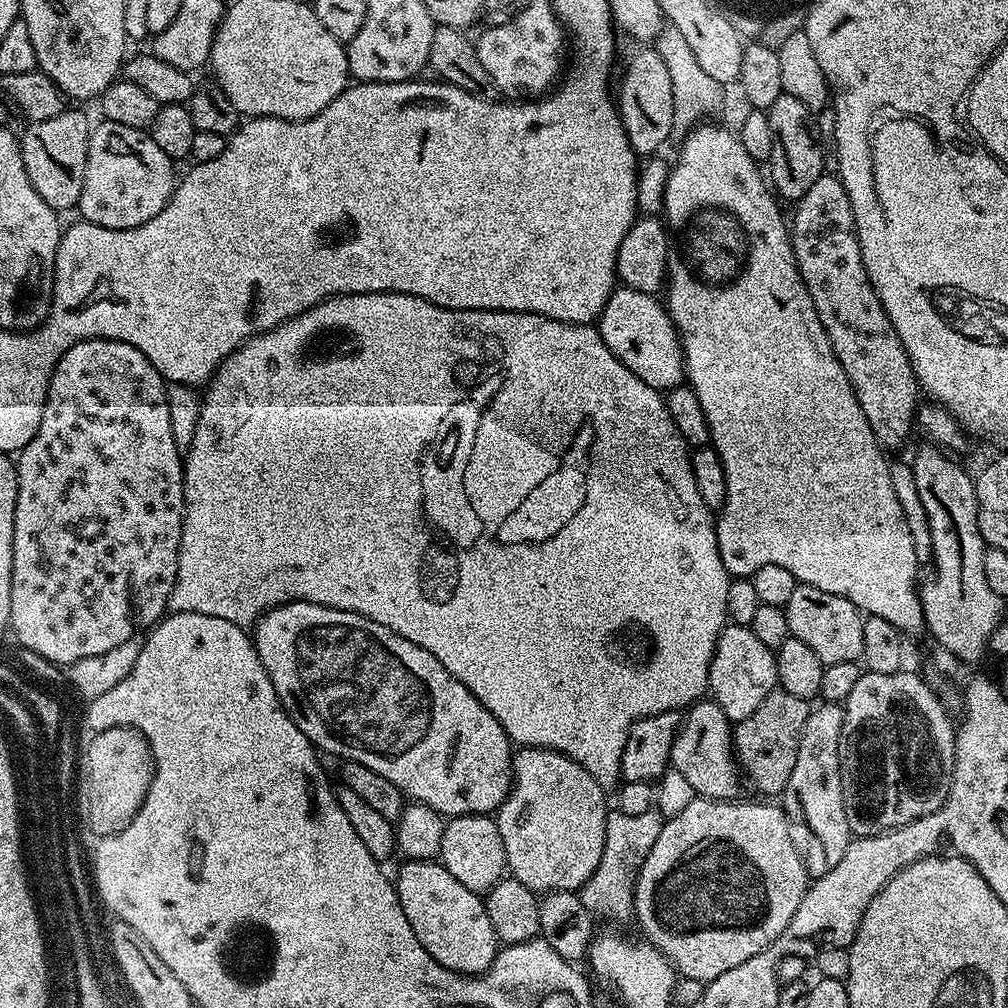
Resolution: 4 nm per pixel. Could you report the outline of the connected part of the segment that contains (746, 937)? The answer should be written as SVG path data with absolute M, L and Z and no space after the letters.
M693 798L690 806L686 806L686 810L682 810L682 814L674 814L665 819L657 841L650 848L649 854L641 864L640 872L636 875L636 892L632 907L634 924L644 931L643 939L647 943L653 944L668 959L668 963L676 969L677 973L686 980L701 982L713 980L718 978L718 974L726 974L726 970L739 966L742 962L746 962L746 958L754 958L754 954L769 948L778 938L778 934L782 934L782 930L786 930L790 918L794 918L794 910L798 910L798 902L802 902L810 883L808 869L804 867L800 850L792 841L792 829L785 809L780 806L775 808L772 805L775 803L772 802L764 802L768 804L740 803L731 800Z

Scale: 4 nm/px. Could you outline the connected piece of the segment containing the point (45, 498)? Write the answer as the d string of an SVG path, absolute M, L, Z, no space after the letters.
M78 340L56 363L48 383L42 422L26 447L20 449L16 460L18 474L18 502L14 510L14 570L10 586L10 610L20 612L20 600L56 600L56 616L44 624L44 632L20 632L16 640L36 656L52 664L67 666L78 658L91 658L93 654L106 654L126 638L134 638L151 629L165 615L168 599L176 585L178 554L184 525L184 461L182 449L174 442L170 430L168 384L154 370L150 358L134 346L117 340Z

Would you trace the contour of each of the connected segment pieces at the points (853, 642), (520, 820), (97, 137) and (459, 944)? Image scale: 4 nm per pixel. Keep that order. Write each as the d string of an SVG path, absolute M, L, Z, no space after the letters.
M797 583L794 594L790 594L790 602L783 607L788 631L798 642L806 642L814 654L824 665L838 662L857 662L863 657L862 626L864 616L845 596L826 594L826 590L818 590L809 584Z
M549 748L515 749L512 787L494 813L498 833L505 843L505 862L511 879L537 894L573 892L584 887L602 858L609 804L606 790L578 762Z
M104 120L97 123L92 130L92 137L88 140L88 161L86 174L82 182L82 194L78 205L79 215L83 219L98 226L106 226L114 230L126 230L142 226L142 222L150 222L158 210L168 204L178 183L177 173L172 173L174 162L164 153L162 146L154 142L147 131L122 126L118 122Z
M431 860L404 862L396 893L418 942L422 942L424 949L443 968L461 974L487 972L496 957L498 941L483 899L474 898L474 893L458 882L441 863Z

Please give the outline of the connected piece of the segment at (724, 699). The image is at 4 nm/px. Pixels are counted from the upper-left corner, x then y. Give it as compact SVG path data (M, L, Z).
M729 623L716 639L716 649L708 671L707 691L730 722L750 718L765 698L777 691L776 653L752 633L750 627Z

